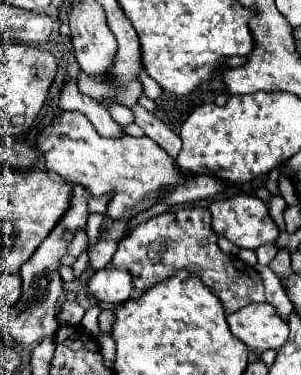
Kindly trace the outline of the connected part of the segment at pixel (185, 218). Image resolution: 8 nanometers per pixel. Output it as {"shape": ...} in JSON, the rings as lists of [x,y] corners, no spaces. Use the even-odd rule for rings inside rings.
{"shape":[[[177,207],[169,213],[139,223],[125,239],[121,239],[111,263],[113,267],[131,273],[133,285],[139,291],[145,291],[185,269],[197,275],[219,297],[225,315],[231,315],[249,303],[265,301],[265,289],[257,269],[249,267],[237,257],[225,255],[219,249],[207,207]]]}

